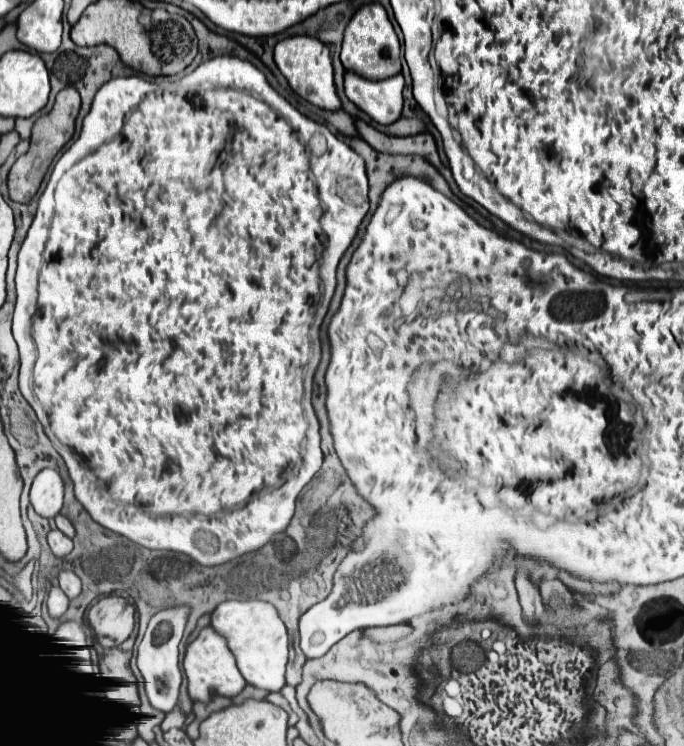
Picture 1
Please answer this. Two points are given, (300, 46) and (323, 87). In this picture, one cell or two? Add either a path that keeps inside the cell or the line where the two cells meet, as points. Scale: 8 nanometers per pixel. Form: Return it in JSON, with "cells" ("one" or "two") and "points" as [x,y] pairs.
{"cells":"one","points":[[316,74],[322,86]]}

